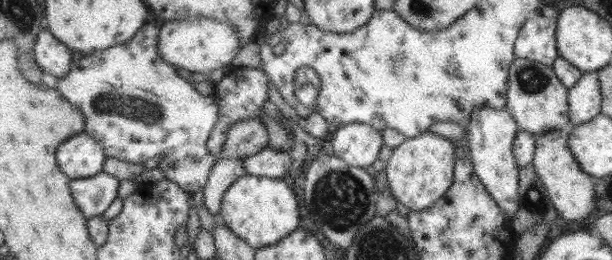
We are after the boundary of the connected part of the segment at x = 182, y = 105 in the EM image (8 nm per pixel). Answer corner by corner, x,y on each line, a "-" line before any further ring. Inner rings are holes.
142,29
127,43
83,55
71,64
63,78
59,78
56,89
83,113
84,133
104,148
106,157
137,164
161,156
158,167
163,170
165,179
190,193
206,186
215,159
250,157
269,147
267,128
261,118
256,116
230,126
222,149
215,157
210,157
206,144
218,119
217,100
213,94
201,95
190,80
182,78
175,66
160,57
159,38
145,36

